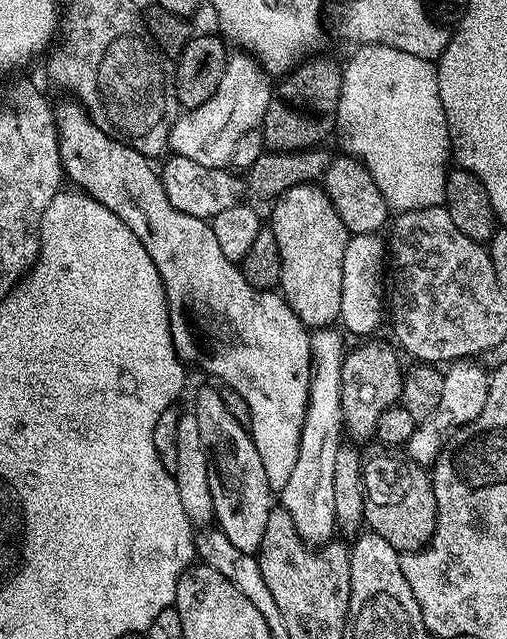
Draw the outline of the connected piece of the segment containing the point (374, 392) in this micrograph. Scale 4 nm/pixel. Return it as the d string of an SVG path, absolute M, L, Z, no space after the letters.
M370 338L355 344L358 345L351 352L349 349L342 358L340 374L342 422L351 441L373 441L378 431L380 414L395 407L402 399L404 364L398 361L399 353L393 347L390 349L388 345L381 344L378 338Z

